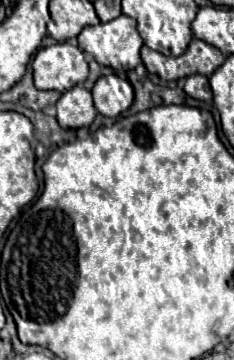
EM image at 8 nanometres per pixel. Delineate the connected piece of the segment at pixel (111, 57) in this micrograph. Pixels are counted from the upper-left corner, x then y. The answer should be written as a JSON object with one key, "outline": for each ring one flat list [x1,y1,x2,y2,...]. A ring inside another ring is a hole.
{"outline":[[118,16,116,20,88,26,78,34,78,46,94,60,112,70,134,70,140,60,142,38,136,30,136,20]]}

